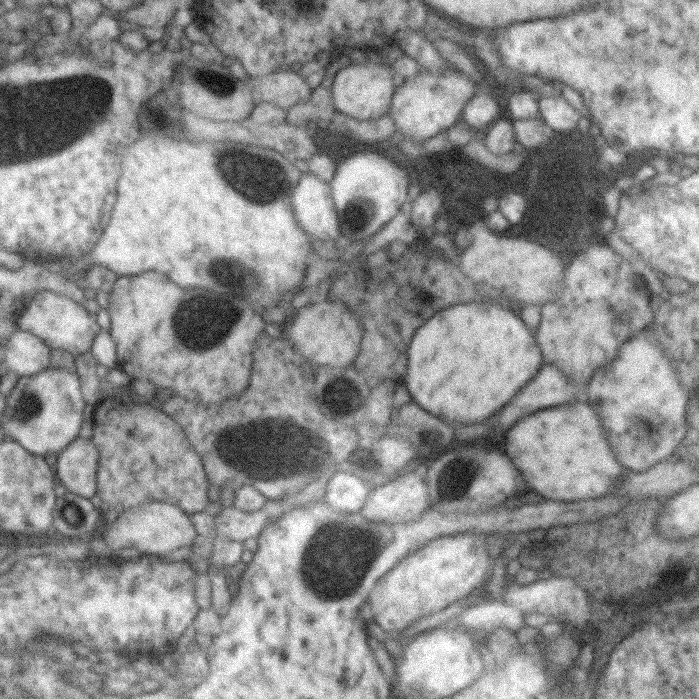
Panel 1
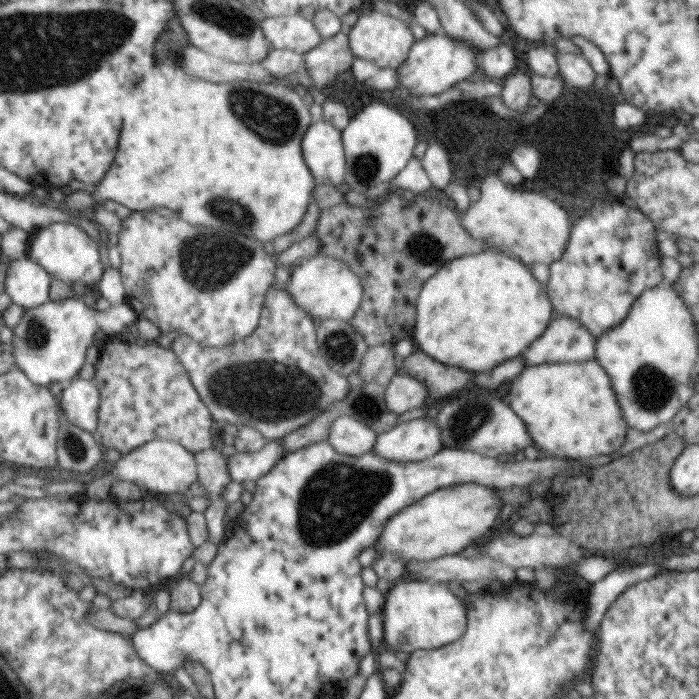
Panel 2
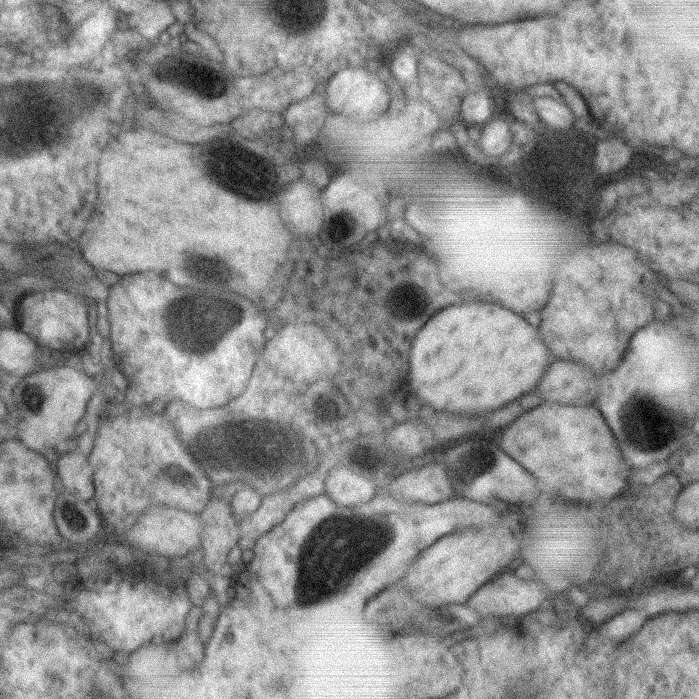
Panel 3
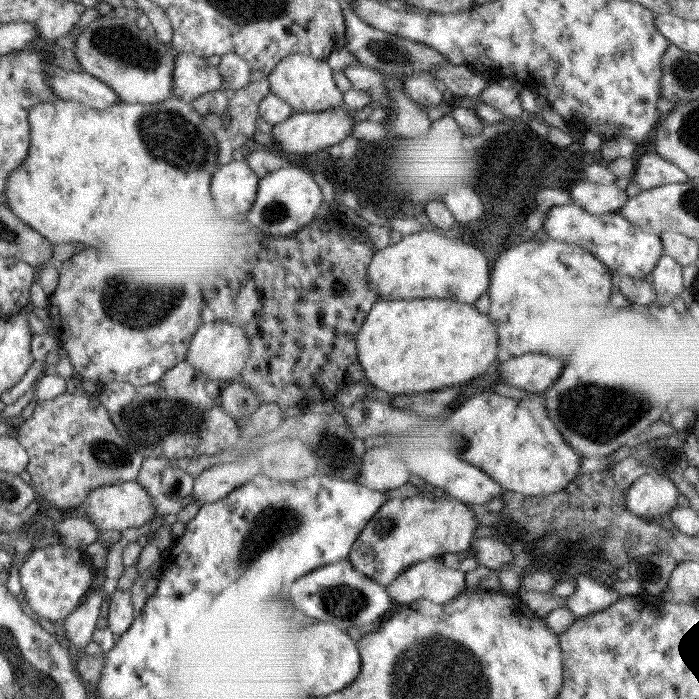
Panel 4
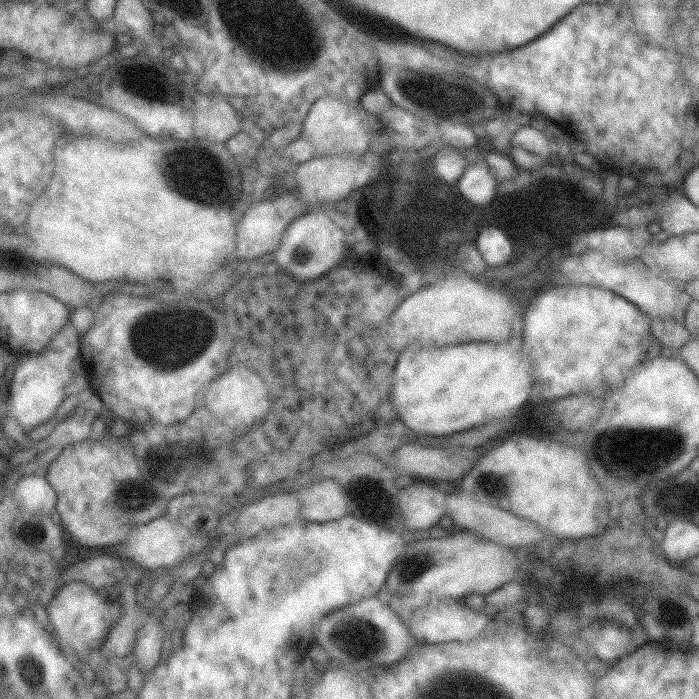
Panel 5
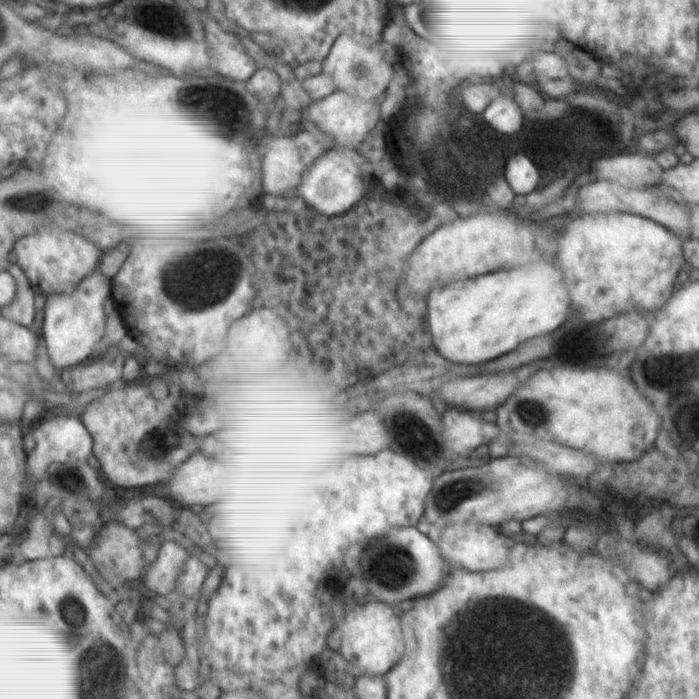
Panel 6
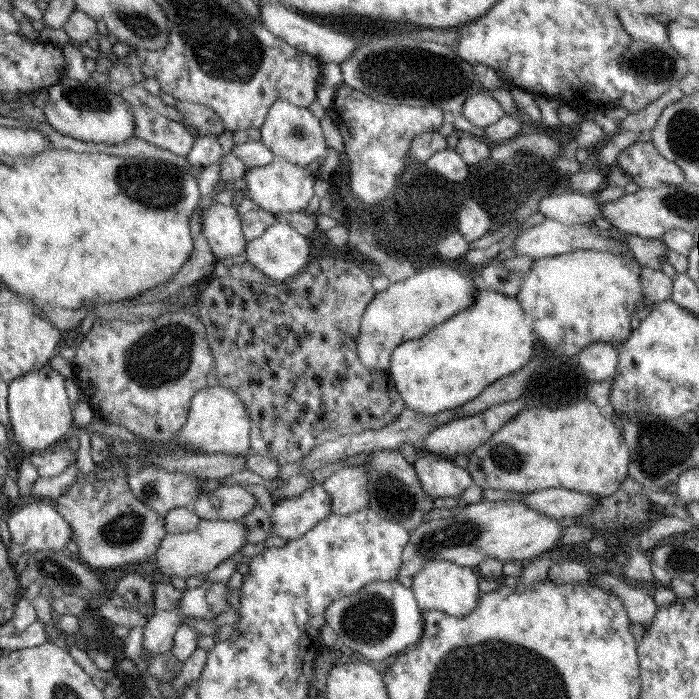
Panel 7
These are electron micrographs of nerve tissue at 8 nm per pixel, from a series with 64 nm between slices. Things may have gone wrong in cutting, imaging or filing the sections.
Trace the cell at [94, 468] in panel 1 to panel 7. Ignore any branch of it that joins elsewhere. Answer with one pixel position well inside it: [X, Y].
[39, 527]

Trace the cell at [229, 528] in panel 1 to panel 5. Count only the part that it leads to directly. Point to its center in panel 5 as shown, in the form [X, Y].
[268, 515]

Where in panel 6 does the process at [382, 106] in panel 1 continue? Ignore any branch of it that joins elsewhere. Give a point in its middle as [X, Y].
[360, 69]

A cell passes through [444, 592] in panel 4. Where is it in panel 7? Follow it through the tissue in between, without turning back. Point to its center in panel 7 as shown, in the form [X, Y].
[441, 586]

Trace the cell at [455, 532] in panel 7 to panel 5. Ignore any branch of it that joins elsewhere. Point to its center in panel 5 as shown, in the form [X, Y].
[450, 569]

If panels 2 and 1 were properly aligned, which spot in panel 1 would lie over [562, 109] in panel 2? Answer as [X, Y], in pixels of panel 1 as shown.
[544, 154]

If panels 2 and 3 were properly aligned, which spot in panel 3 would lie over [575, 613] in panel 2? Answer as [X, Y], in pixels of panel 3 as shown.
[581, 656]

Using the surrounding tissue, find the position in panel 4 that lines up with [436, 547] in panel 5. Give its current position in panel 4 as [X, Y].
[407, 505]

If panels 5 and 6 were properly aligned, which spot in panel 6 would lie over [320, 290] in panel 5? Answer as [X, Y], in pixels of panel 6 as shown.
[349, 223]

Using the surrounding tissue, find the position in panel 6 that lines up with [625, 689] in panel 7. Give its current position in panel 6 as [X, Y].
[633, 656]

